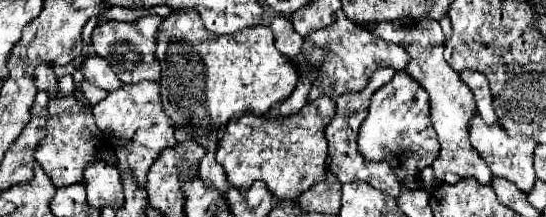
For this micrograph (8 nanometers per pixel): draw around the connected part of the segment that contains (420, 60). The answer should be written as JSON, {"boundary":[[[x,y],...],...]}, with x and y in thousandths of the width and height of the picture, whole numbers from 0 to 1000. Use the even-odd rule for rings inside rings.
{"boundary":[[[782,78],[775,88],[727,88],[727,97],[698,97],[698,106],[683,106],[683,115],[665,115],[665,134],[672,134],[676,152],[683,152],[687,171],[720,189],[727,207],[734,207],[745,244],[749,244],[749,318],[742,327],[749,355],[756,355],[782,429],[786,429],[786,465],[789,465],[789,558],[793,585],[800,604],[804,659],[808,659],[808,696],[804,696],[804,733],[793,742],[793,797],[800,816],[804,843],[811,843],[811,816],[819,788],[837,797],[844,816],[870,816],[877,843],[896,853],[899,843],[899,779],[896,760],[881,733],[881,714],[866,687],[866,668],[859,659],[859,558],[866,548],[866,512],[870,512],[870,465],[866,465],[866,429],[863,410],[844,373],[841,336],[833,318],[826,318],[819,300],[819,281],[811,272],[811,226],[815,226],[815,171],[808,152],[808,115],[804,97],[786,97]]]}

